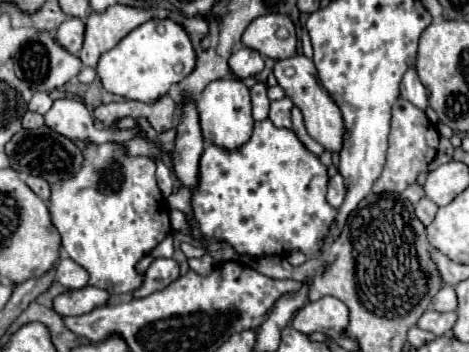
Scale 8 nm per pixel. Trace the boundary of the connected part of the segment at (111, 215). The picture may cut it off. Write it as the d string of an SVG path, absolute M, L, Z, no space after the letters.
M107 142L107 144L87 144L87 148L83 150L85 154L85 162L83 162L83 168L77 176L65 180L65 182L59 182L51 188L51 220L55 224L55 228L59 230L61 234L61 242L63 242L63 250L67 252L67 256L71 260L75 260L77 264L81 264L87 272L89 272L89 284L95 286L95 288L101 288L109 294L133 294L145 280L143 274L137 272L137 262L147 254L151 252L161 240L171 232L171 224L169 219L169 206L157 186L157 180L155 180L155 162L151 158L143 158L143 156L137 156L137 158L129 158L121 152L121 148L115 144L115 142Z

